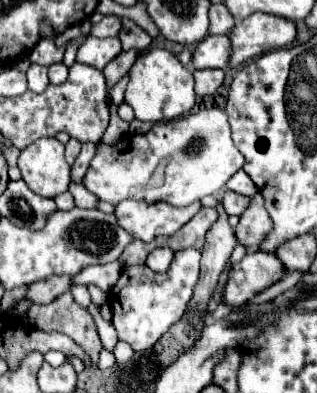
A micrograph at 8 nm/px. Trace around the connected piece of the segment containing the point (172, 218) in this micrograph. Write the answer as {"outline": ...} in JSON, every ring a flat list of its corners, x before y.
{"outline":[[122,200,114,214,118,224,126,228,134,238,150,242,154,236,176,234,192,216,202,208,200,202,186,208,174,208,170,204,144,204,144,200]]}

